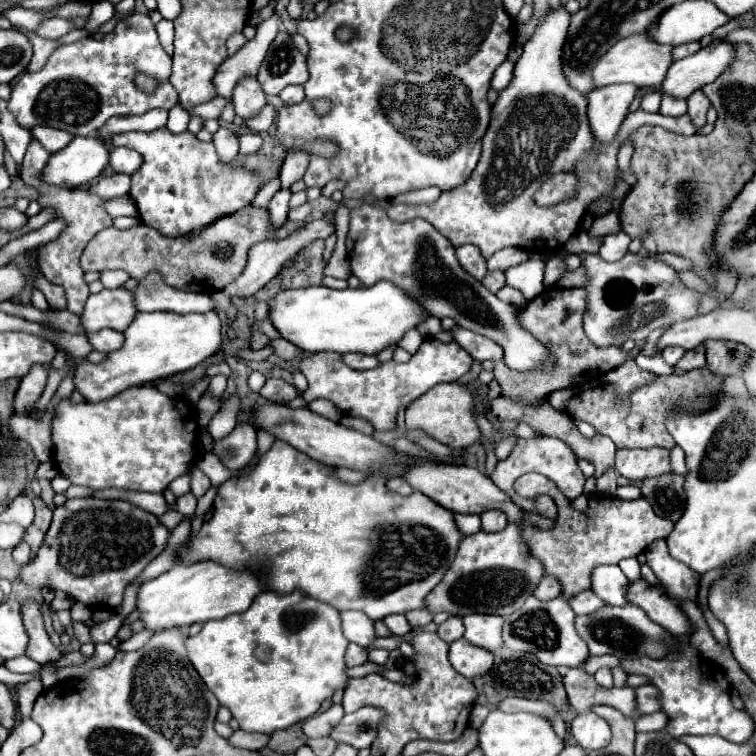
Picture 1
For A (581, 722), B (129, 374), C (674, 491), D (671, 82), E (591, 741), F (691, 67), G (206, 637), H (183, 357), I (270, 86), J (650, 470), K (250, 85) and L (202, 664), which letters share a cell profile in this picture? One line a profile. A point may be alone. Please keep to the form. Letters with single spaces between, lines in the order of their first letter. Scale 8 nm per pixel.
A E
B H
C
D F
G L
I
J
K

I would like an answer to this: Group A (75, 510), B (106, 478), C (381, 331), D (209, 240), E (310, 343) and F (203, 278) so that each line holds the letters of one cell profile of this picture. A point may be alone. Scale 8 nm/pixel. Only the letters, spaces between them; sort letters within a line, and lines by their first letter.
A
B
C E
D F

